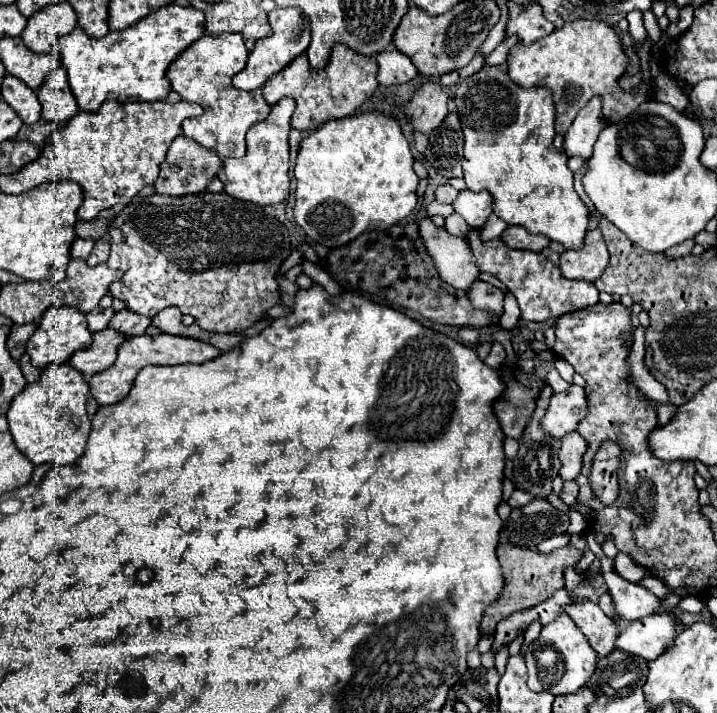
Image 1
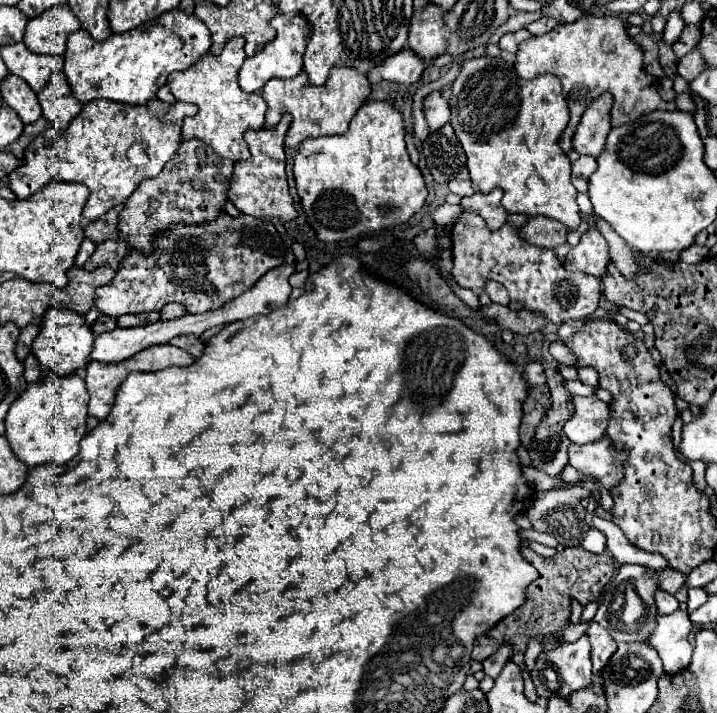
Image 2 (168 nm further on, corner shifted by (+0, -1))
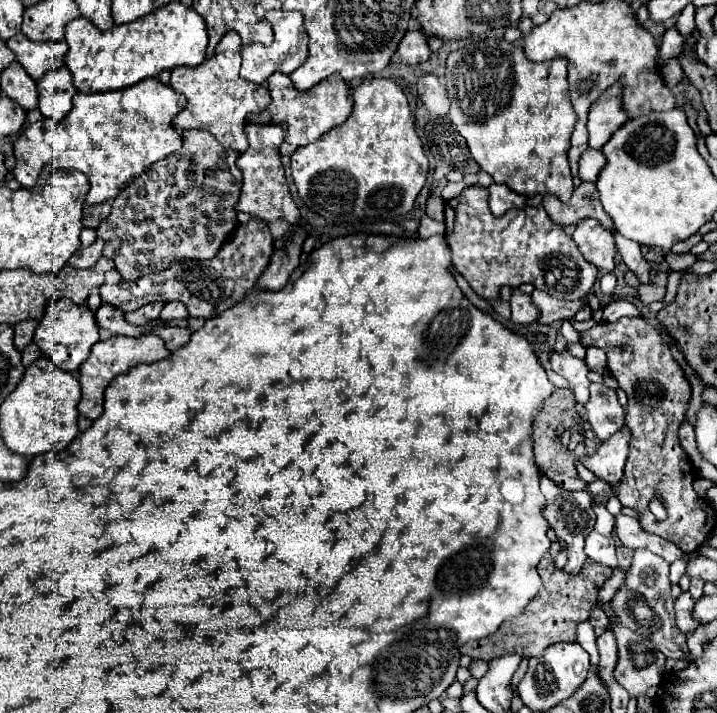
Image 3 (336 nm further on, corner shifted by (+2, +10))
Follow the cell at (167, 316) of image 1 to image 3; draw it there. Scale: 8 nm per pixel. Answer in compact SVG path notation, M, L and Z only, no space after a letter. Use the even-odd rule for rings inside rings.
M172 300L172 302L164 302L164 308L162 308L162 316L160 318L164 318L164 320L184 320L188 316L188 312L186 312L186 306L184 306L184 302L180 302L180 300Z

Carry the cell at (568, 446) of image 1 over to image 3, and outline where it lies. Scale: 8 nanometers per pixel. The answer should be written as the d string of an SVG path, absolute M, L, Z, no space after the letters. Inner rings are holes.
M622 428L620 432L612 434L608 440L604 440L592 456L584 454L580 458L580 462L590 472L594 472L600 480L614 486L622 480L622 474L624 474L624 464L626 464L626 456L628 456L628 440L630 440L630 432L628 432L628 428Z

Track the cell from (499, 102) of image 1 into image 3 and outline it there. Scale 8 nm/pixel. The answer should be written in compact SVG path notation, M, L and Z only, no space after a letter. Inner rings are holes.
M490 38L454 50L446 60L446 88L452 102L448 118L466 138L470 154L478 162L478 166L488 172L496 184L506 184L512 192L524 194L528 198L536 194L552 194L564 204L568 204L574 192L566 152L570 148L570 134L576 122L568 94L566 64L566 58L530 62L524 56L522 46Z

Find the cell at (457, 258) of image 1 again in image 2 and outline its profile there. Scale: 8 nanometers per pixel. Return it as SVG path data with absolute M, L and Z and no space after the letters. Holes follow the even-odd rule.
M488 281L488 283L486 283L486 293L488 293L488 297L490 297L494 303L500 303L500 305L504 305L504 307L510 305L508 291L506 291L500 283L492 283L492 281Z

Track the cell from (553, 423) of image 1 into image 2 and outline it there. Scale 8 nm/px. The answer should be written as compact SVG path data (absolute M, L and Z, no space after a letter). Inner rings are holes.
M596 395L592 397L574 397L576 411L572 419L564 425L564 433L576 445L600 441L606 435L606 427L610 421L608 403L600 401Z

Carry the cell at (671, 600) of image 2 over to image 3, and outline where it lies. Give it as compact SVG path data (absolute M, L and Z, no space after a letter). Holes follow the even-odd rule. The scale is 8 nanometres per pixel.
M676 560L670 564L670 582L678 584L678 580L684 576L686 572L686 560Z

